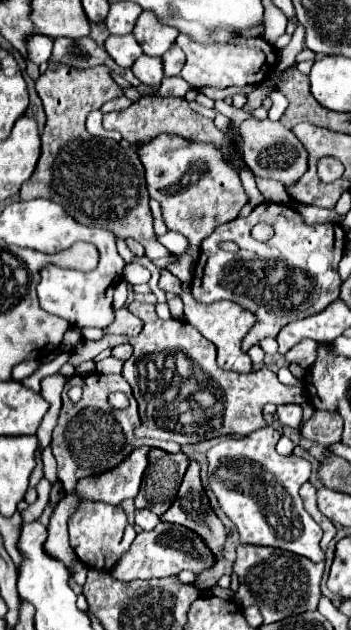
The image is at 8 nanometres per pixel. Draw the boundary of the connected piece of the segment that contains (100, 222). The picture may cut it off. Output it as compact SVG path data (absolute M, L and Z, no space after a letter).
M48 62L48 70L36 80L36 92L42 100L44 112L46 112L46 128L42 132L42 156L38 160L38 166L30 180L26 180L20 188L22 200L32 198L48 198L56 204L64 206L66 212L80 224L86 226L102 226L106 230L112 230L118 238L134 238L146 248L148 258L164 258L168 256L168 250L156 242L156 234L152 228L152 214L148 208L148 192L144 182L144 168L138 160L138 154L134 148L124 148L114 140L108 138L96 138L88 134L84 122L90 110L98 110L104 102L114 100L122 96L122 88L110 78L106 66L94 66L94 68L70 68L58 62Z

